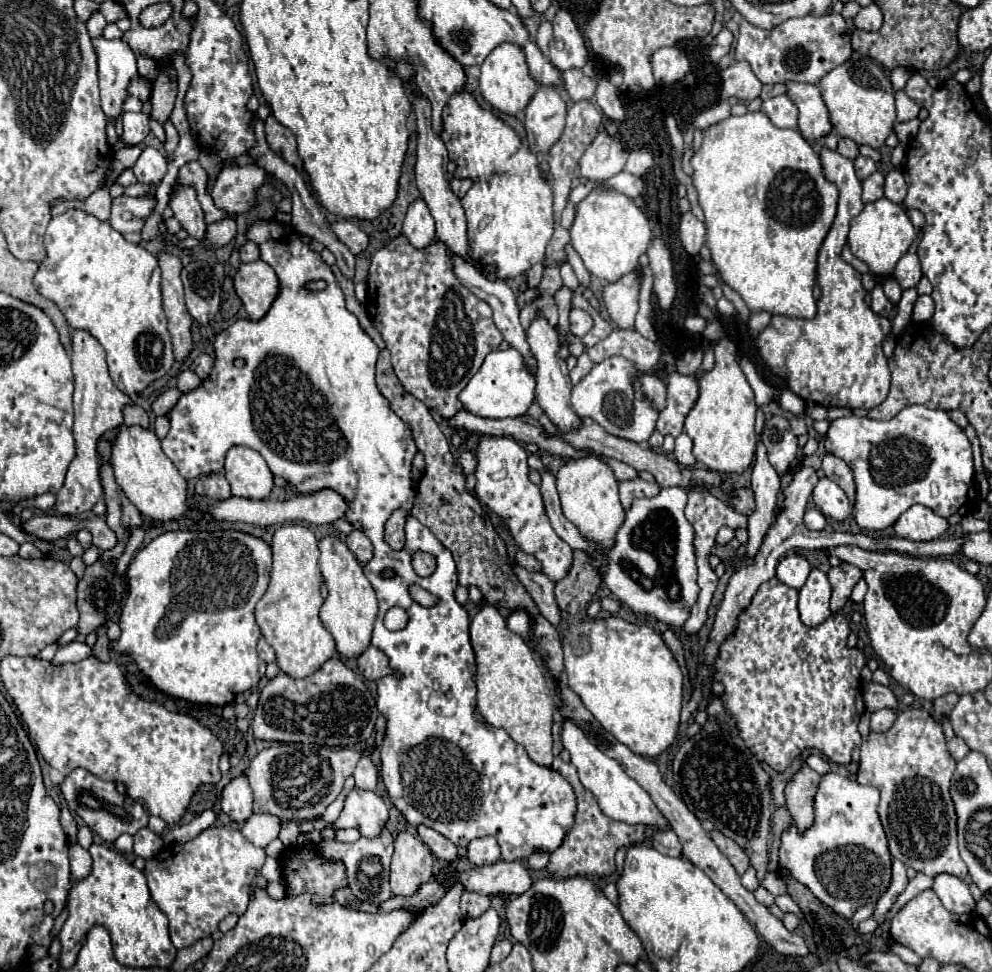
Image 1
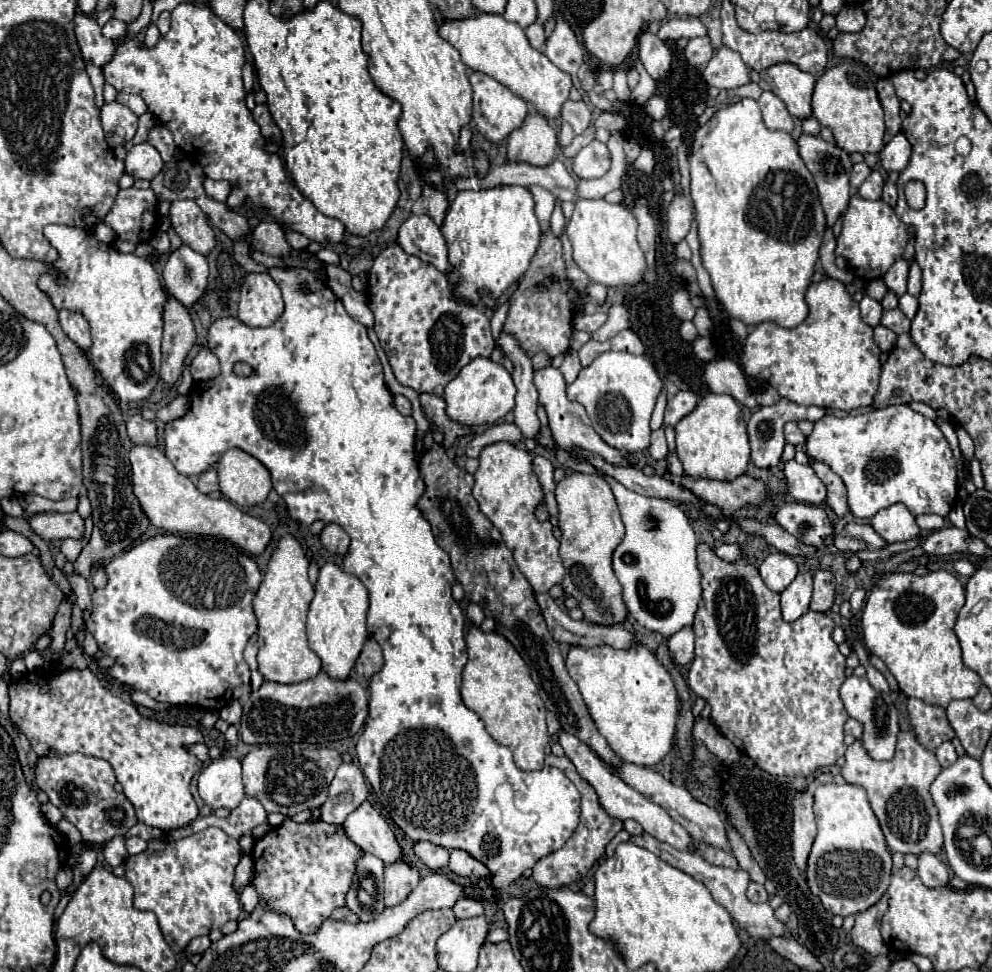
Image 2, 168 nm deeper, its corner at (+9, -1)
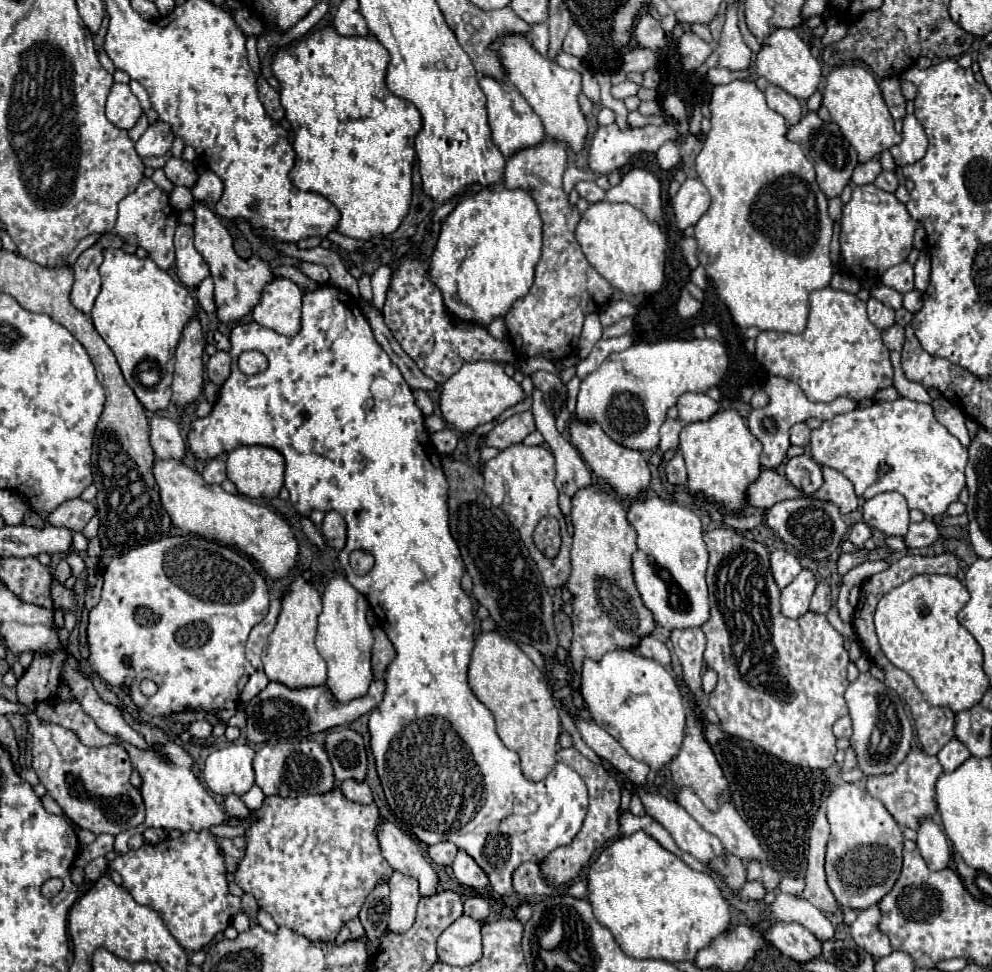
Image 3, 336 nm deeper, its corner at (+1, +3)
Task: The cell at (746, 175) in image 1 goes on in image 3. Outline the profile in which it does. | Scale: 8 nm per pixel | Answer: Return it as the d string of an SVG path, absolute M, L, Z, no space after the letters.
M733 80L731 84L715 86L709 108L711 130L695 160L699 180L711 194L709 210L695 224L699 264L715 280L717 294L739 328L757 326L759 330L799 334L807 324L809 294L829 286L833 278L829 258L833 220L827 212L827 196L819 190L815 168L799 144L785 138L787 122L767 106L765 94L755 82Z

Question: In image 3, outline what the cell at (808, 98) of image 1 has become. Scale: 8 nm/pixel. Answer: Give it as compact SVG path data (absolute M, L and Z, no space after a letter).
M775 28L761 44L761 50L757 52L757 74L767 78L771 84L781 86L785 92L789 92L795 98L807 100L819 86L821 80L821 66L811 56L809 46L793 28Z

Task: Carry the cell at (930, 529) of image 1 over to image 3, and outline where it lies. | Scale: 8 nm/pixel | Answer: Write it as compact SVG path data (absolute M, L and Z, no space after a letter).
M881 492L863 502L863 520L887 536L905 536L909 528L909 508L899 492Z

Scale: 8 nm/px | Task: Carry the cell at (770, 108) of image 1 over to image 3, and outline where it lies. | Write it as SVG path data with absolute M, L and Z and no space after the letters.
M769 84L765 90L765 98L767 98L767 104L787 120L787 124L799 122L803 110L801 110L801 104L795 96L787 94L783 88L779 88L775 84Z

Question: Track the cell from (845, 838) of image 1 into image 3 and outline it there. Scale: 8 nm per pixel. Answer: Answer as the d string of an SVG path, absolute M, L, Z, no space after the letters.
M841 784L827 796L827 820L831 820L831 838L827 844L827 860L825 860L825 872L827 872L827 884L833 890L837 902L841 906L849 908L869 908L877 904L895 884L901 872L903 862L903 834L895 818L887 812L887 808L875 800L867 790L863 790L859 784Z

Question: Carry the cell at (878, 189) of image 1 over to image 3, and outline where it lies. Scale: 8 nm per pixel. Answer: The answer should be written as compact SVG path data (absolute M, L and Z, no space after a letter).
M883 170L883 172L877 176L875 186L877 186L877 188L881 188L881 190L885 190L885 192L895 192L895 190L897 190L897 186L899 186L899 182L897 182L897 176L895 176L893 172Z

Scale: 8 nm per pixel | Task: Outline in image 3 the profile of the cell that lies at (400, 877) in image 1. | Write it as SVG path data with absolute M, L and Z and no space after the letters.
M393 872L389 880L389 900L391 900L391 916L389 916L389 930L391 932L407 932L415 922L415 910L419 902L419 884L411 880L411 876L403 876L401 872Z

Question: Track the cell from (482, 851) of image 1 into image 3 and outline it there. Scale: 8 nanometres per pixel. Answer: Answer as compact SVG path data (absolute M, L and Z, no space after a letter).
M459 850L455 862L453 862L453 874L455 878L469 888L485 888L489 884L485 872L475 864L475 860L471 856L467 856L467 852Z

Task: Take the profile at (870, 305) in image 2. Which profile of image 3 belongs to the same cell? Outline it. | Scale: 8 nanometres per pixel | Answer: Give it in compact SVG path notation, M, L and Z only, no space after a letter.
M869 298L867 302L867 312L869 312L869 320L877 326L877 330L887 330L889 326L895 324L895 311L887 306L883 306L879 300Z

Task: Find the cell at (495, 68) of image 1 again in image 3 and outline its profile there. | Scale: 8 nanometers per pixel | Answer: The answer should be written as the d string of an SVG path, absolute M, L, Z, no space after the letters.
M487 76L479 80L483 94L487 96L487 112L489 112L489 128L491 128L491 140L501 150L505 158L513 156L519 150L533 148L545 140L545 130L539 120L539 116L531 110L527 100L521 96L521 92L511 86L509 82L497 82Z

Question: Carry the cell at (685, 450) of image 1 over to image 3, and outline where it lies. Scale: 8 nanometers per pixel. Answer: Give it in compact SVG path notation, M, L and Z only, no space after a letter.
M679 452L667 462L665 474L667 474L669 484L673 484L673 486L685 486L685 482L687 482L687 472L685 472L683 456L681 456Z

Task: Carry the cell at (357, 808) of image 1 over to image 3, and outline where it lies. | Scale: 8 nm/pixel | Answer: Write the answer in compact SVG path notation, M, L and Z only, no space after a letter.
M381 820L379 822L379 844L385 860L391 864L393 870L411 876L419 882L419 894L421 896L433 896L437 892L439 876L429 864L429 860L419 850L417 842L401 832L395 824Z

